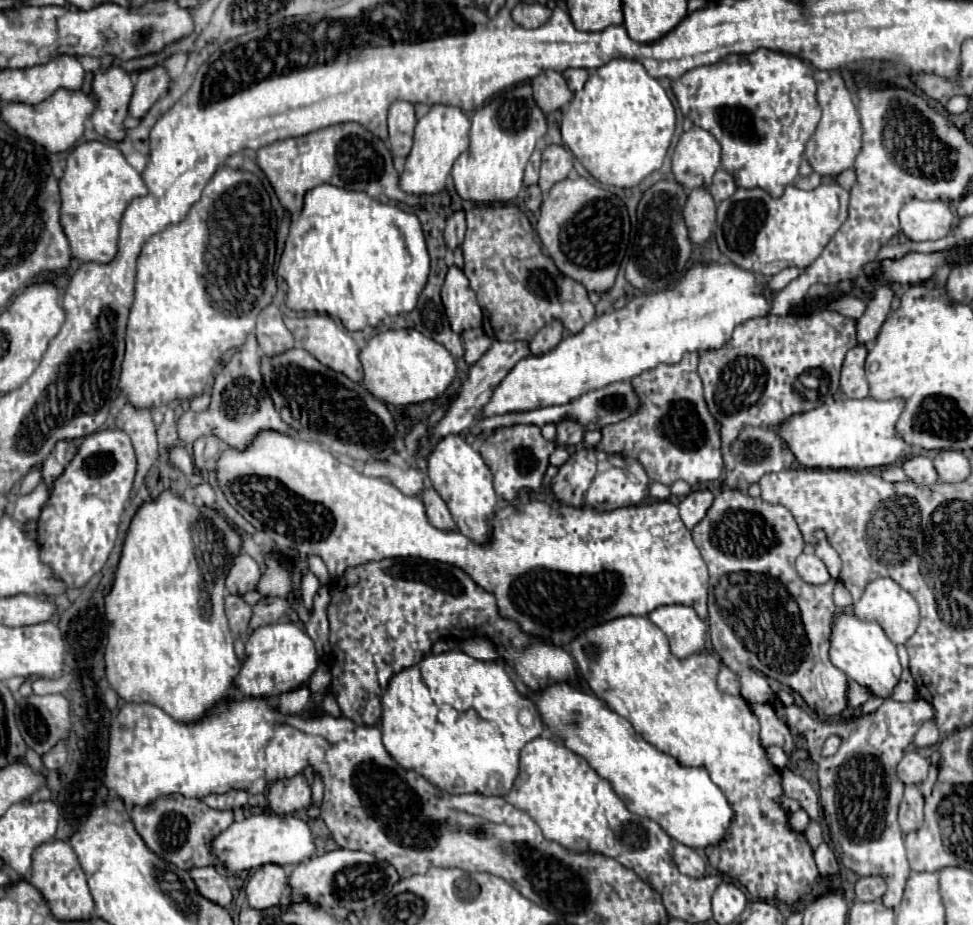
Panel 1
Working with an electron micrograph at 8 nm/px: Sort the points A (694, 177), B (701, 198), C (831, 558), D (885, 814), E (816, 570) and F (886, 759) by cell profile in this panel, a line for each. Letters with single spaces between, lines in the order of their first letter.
A
B
C
D F
E

